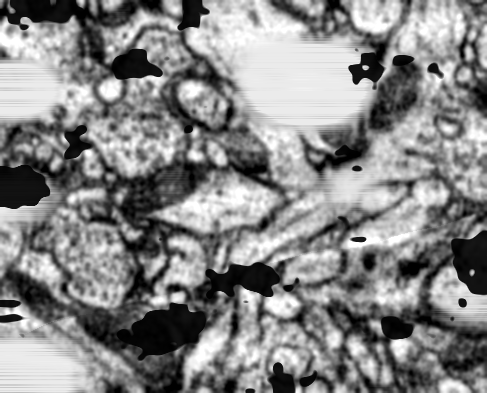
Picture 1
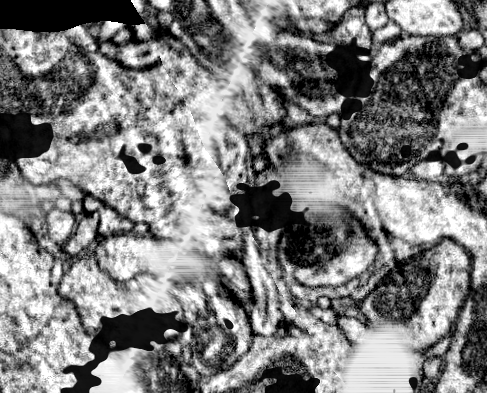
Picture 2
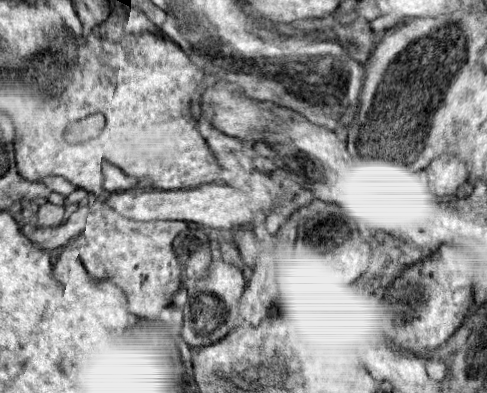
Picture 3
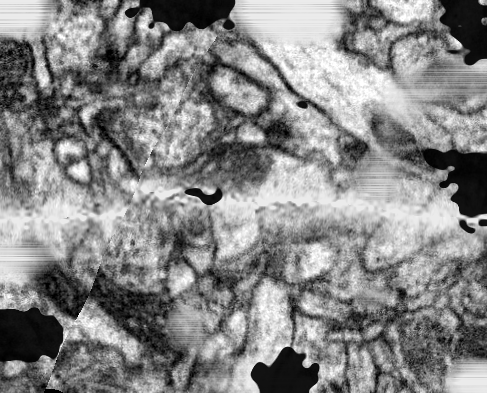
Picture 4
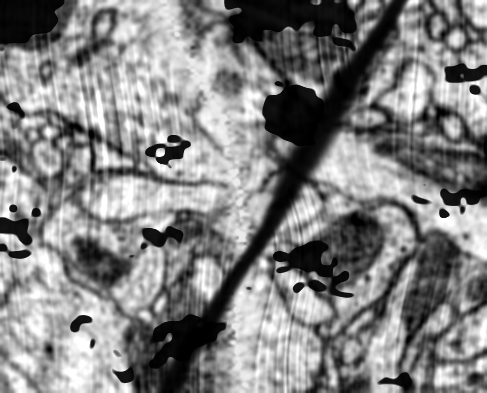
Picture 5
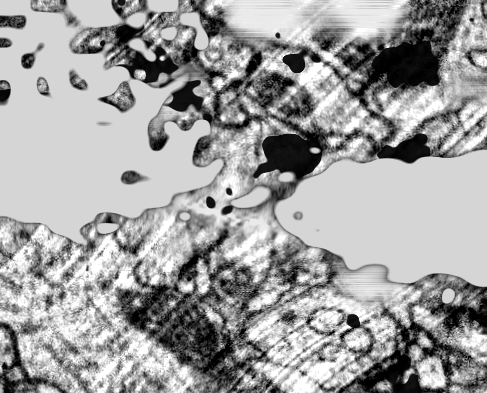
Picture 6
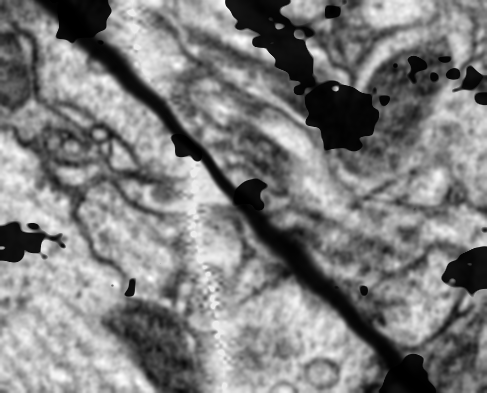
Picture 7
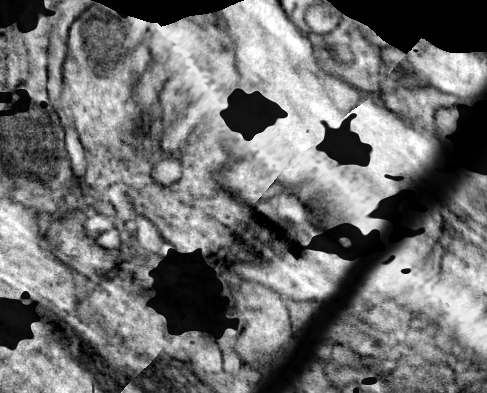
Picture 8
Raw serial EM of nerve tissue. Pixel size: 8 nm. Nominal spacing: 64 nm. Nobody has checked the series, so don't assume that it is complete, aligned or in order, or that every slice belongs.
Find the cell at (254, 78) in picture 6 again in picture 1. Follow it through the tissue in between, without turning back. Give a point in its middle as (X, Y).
(267, 148)

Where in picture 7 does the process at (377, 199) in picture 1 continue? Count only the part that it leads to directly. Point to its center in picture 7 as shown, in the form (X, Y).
(394, 192)

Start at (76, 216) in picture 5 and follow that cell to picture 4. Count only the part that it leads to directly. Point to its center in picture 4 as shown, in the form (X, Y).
(133, 248)

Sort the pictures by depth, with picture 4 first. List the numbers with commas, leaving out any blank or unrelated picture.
4, 8, 1, 6, 7, 3, 2, 5

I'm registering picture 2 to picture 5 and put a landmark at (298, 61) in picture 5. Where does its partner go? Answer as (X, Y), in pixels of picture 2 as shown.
(317, 77)

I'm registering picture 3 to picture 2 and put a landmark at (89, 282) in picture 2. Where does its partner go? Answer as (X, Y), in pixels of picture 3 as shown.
(93, 233)

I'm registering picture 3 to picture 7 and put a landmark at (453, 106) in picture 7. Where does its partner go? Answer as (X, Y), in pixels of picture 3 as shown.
(465, 97)

